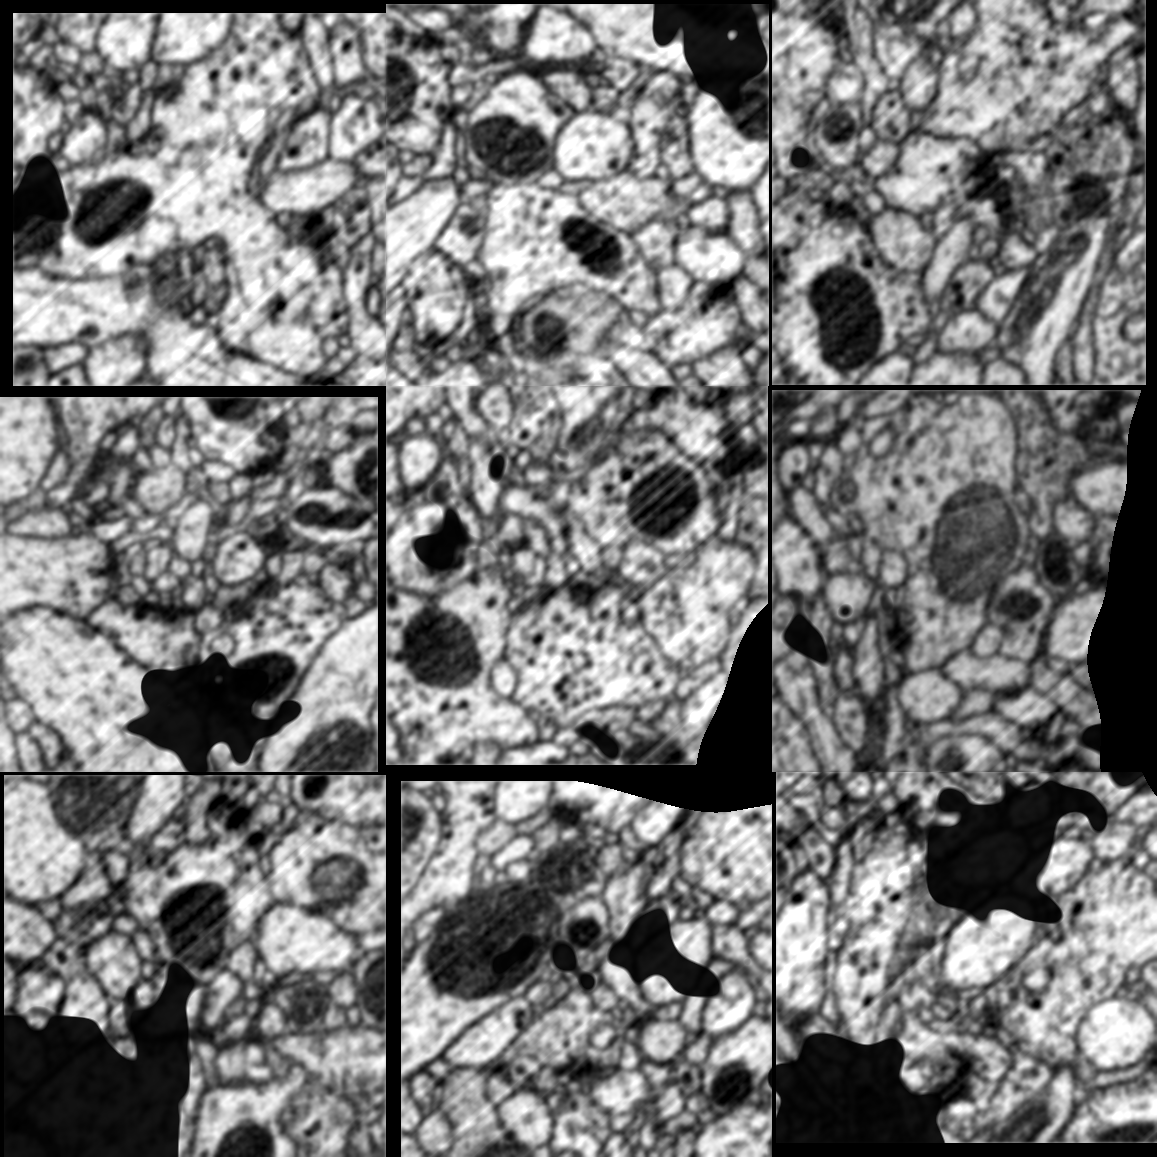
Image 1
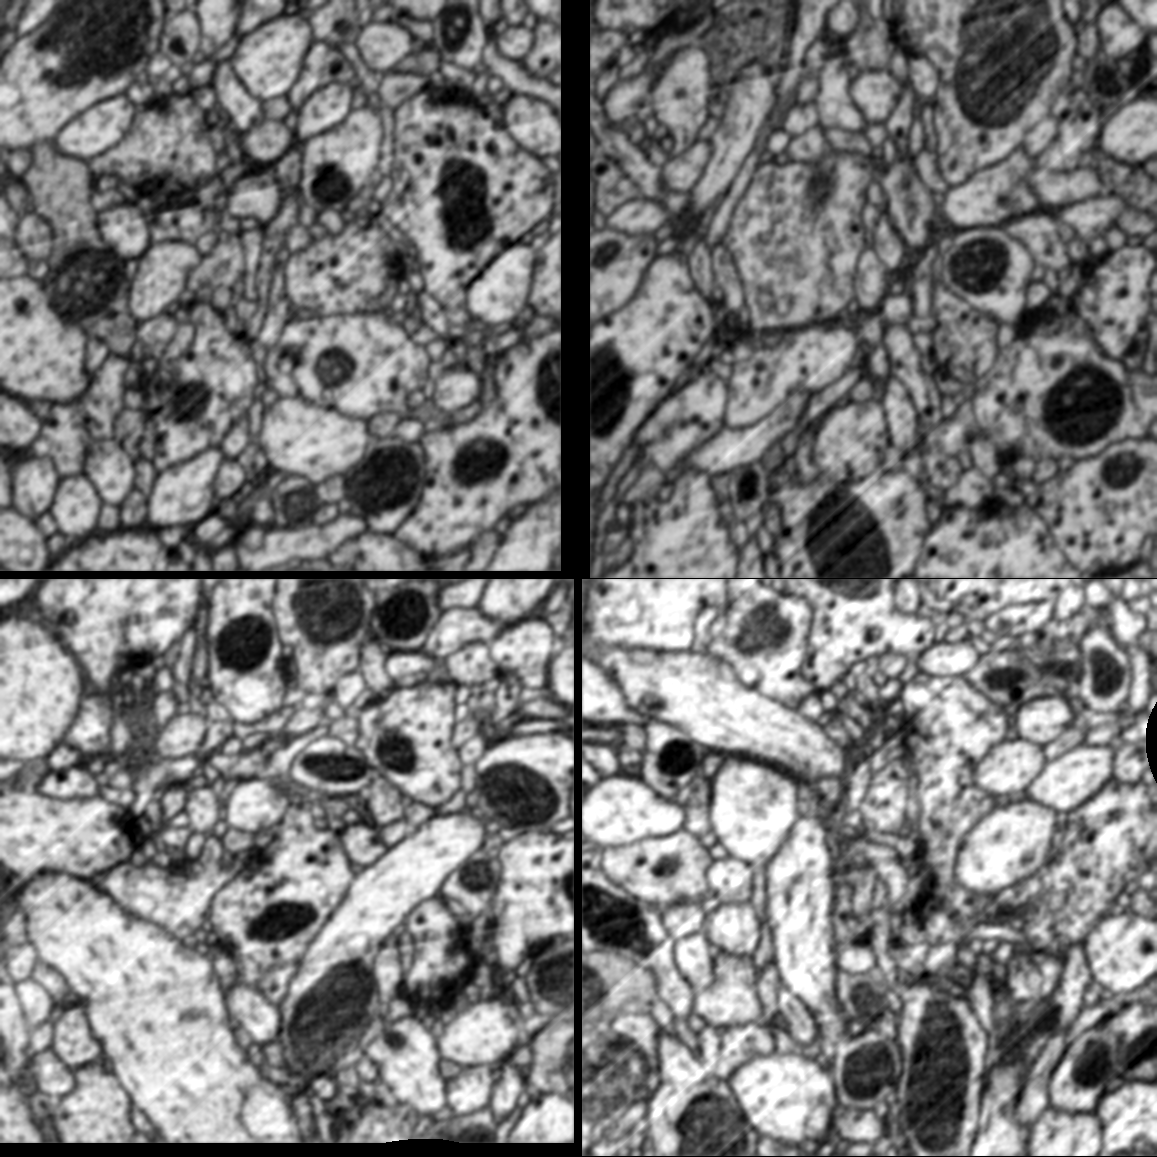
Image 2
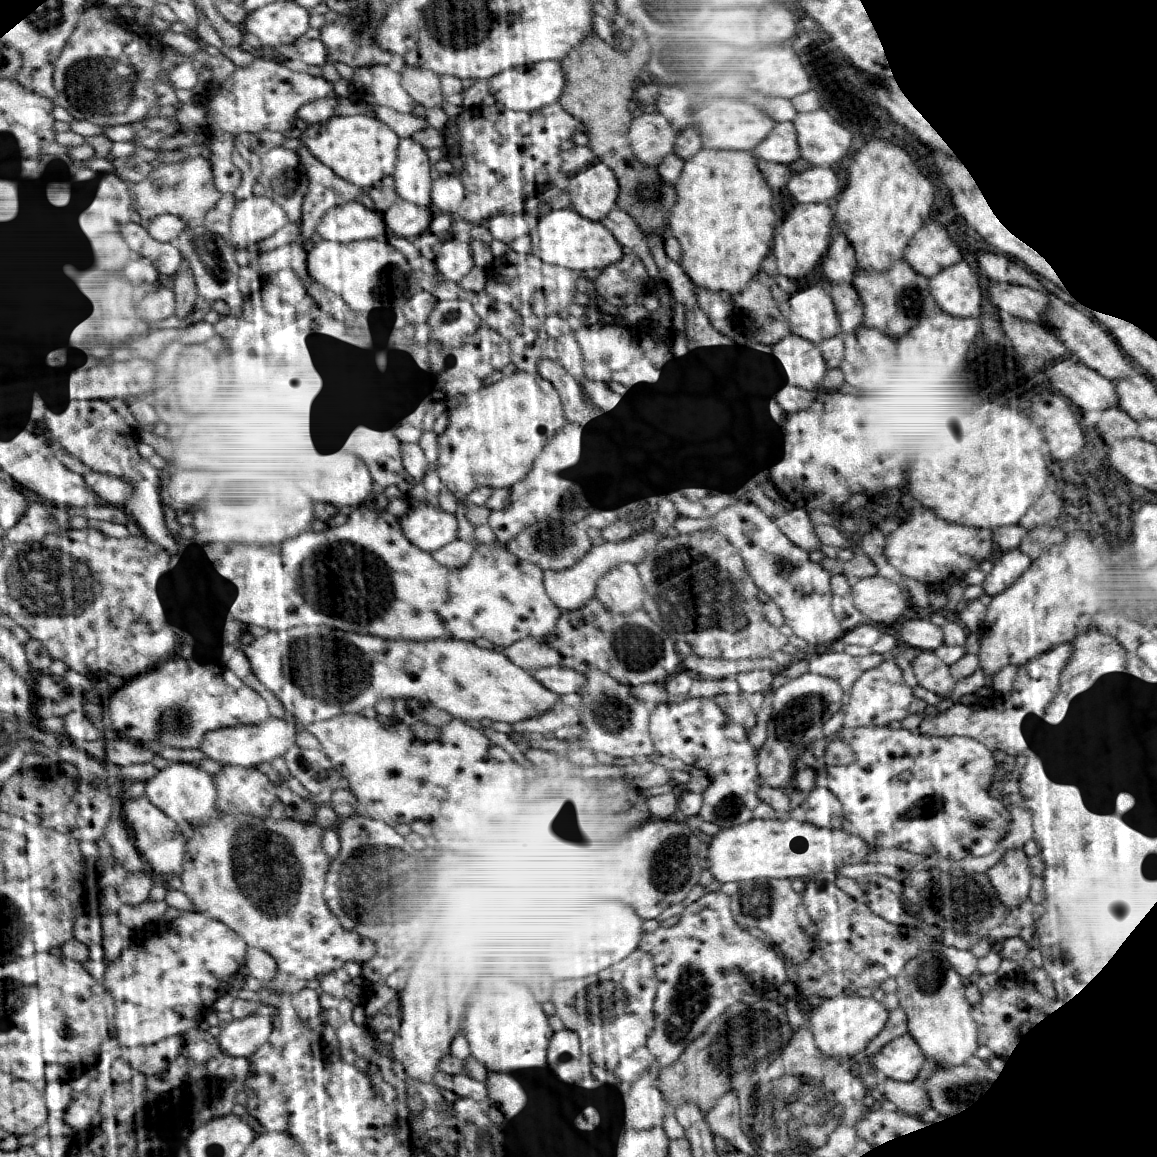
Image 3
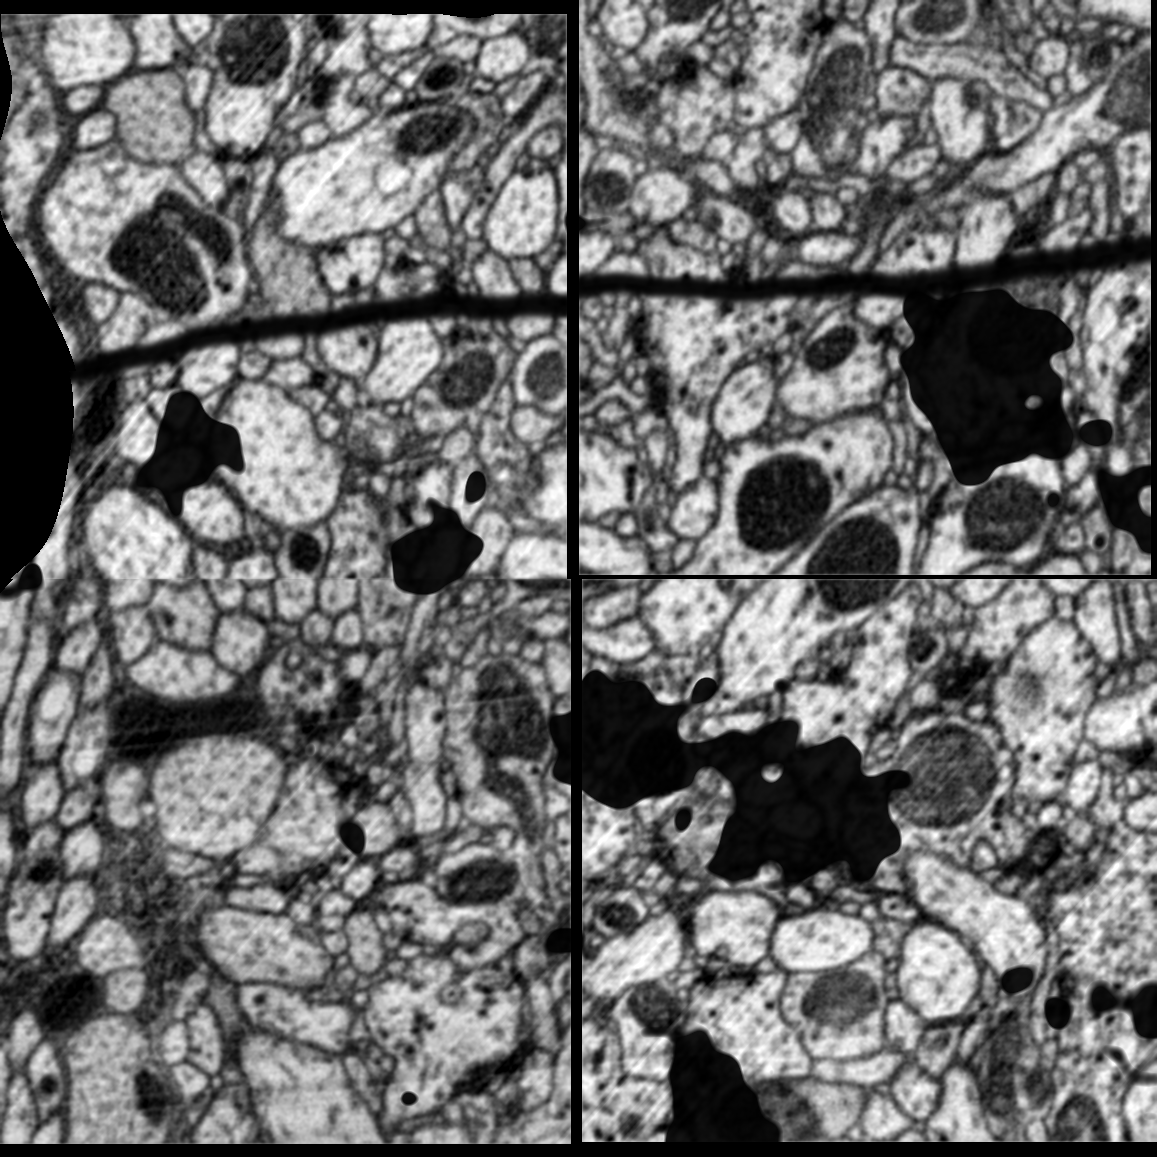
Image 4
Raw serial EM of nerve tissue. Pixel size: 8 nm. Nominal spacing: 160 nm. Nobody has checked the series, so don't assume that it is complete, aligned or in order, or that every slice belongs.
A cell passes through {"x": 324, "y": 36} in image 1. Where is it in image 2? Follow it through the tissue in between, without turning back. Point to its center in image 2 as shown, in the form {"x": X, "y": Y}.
{"x": 700, "y": 262}

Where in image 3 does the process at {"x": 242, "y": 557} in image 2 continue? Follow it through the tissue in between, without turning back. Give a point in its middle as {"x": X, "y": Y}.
{"x": 568, "y": 590}

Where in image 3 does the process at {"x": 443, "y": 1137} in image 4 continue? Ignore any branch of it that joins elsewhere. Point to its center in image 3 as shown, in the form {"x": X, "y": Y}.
{"x": 1011, "y": 876}

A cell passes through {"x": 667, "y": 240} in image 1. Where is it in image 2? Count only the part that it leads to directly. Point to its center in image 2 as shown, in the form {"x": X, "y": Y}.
{"x": 688, "y": 919}

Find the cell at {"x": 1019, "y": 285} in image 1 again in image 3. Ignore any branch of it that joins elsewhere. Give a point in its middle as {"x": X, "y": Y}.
{"x": 112, "y": 490}

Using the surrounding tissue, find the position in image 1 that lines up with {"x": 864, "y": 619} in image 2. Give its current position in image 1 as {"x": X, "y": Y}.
{"x": 466, "y": 717}

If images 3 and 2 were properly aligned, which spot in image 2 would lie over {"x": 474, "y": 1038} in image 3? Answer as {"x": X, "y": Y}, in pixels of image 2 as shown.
{"x": 796, "y": 808}

